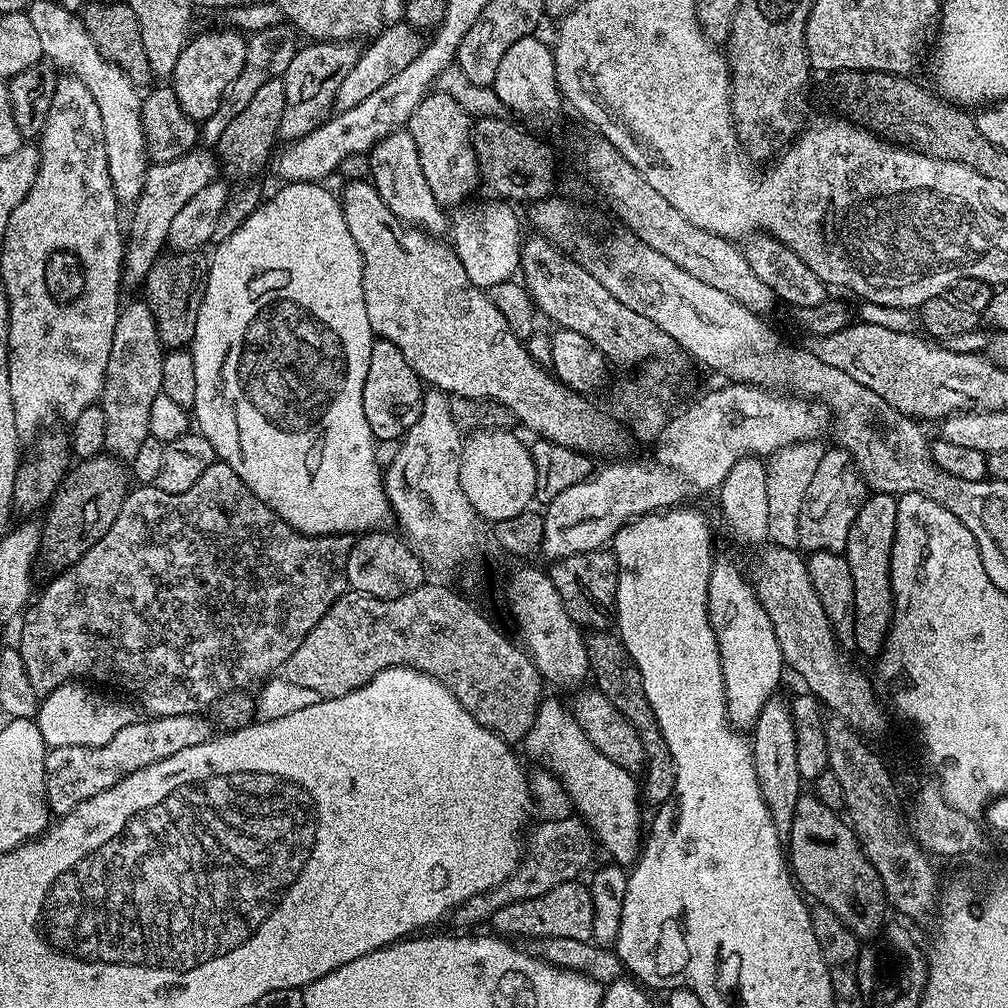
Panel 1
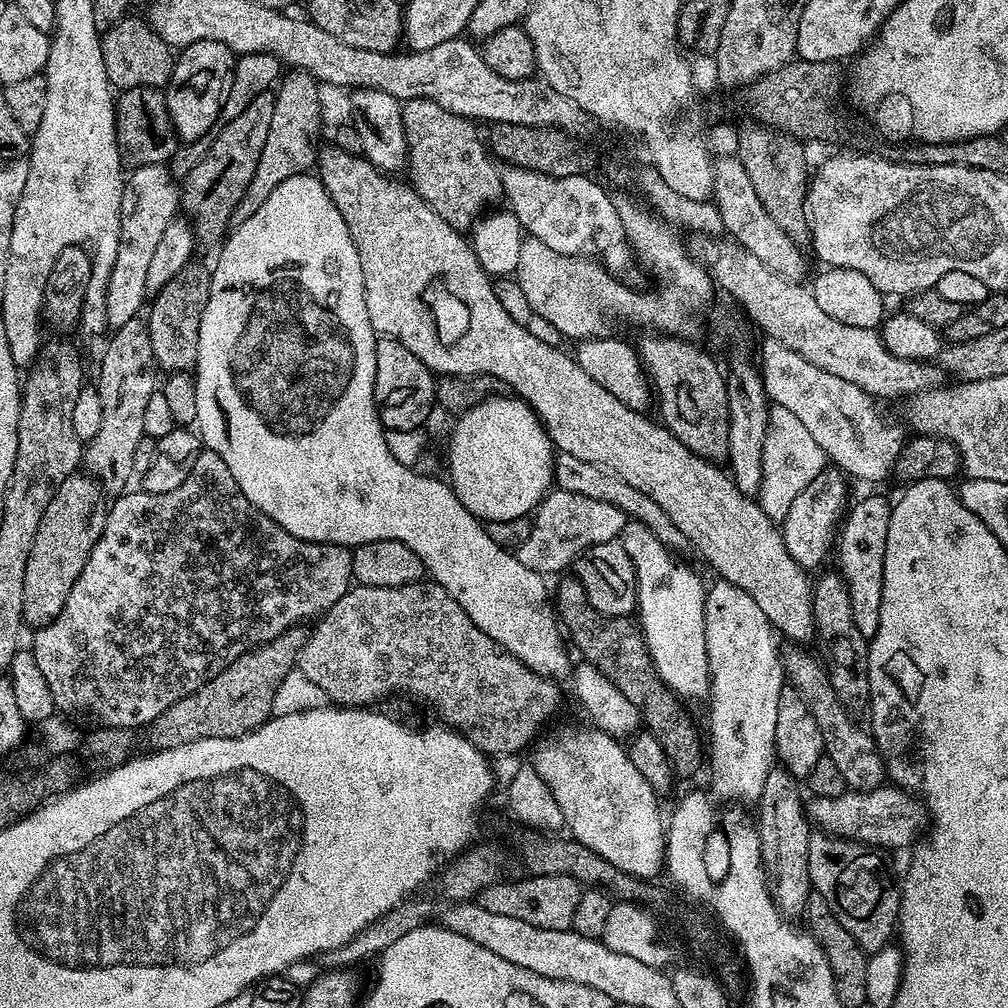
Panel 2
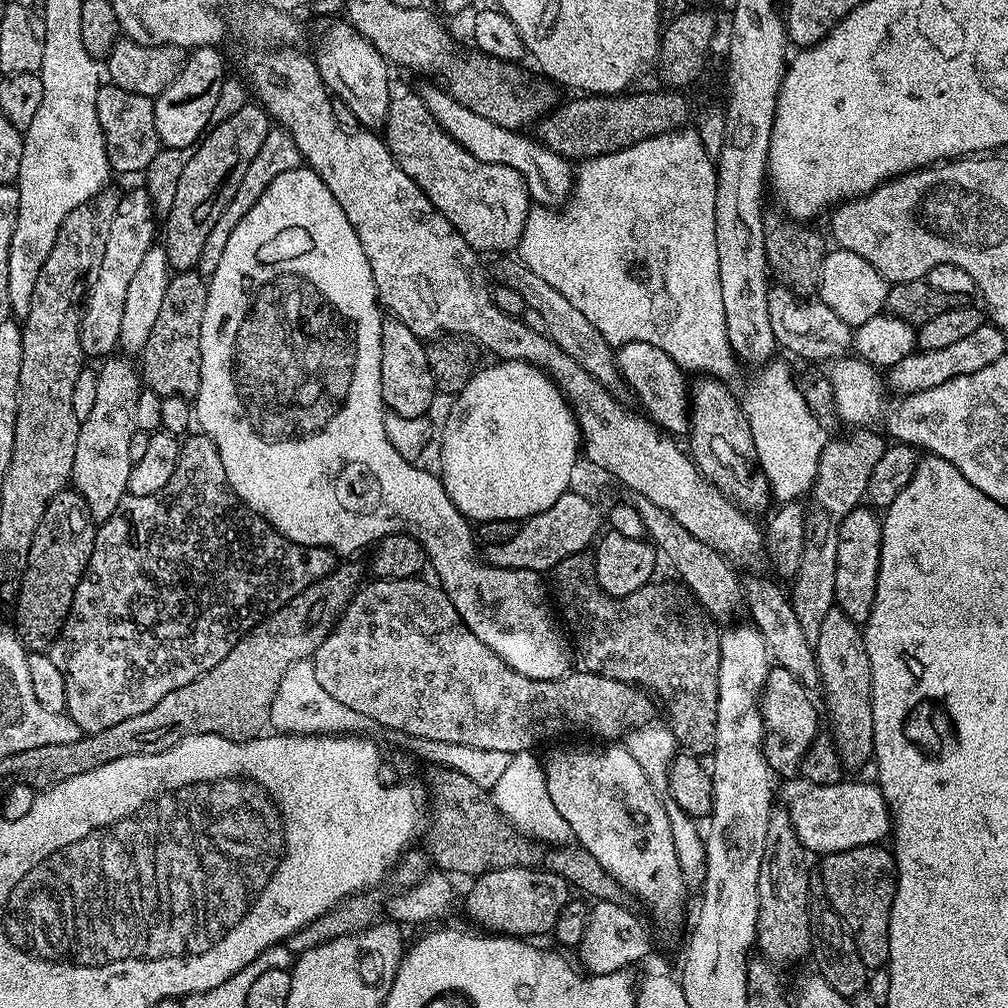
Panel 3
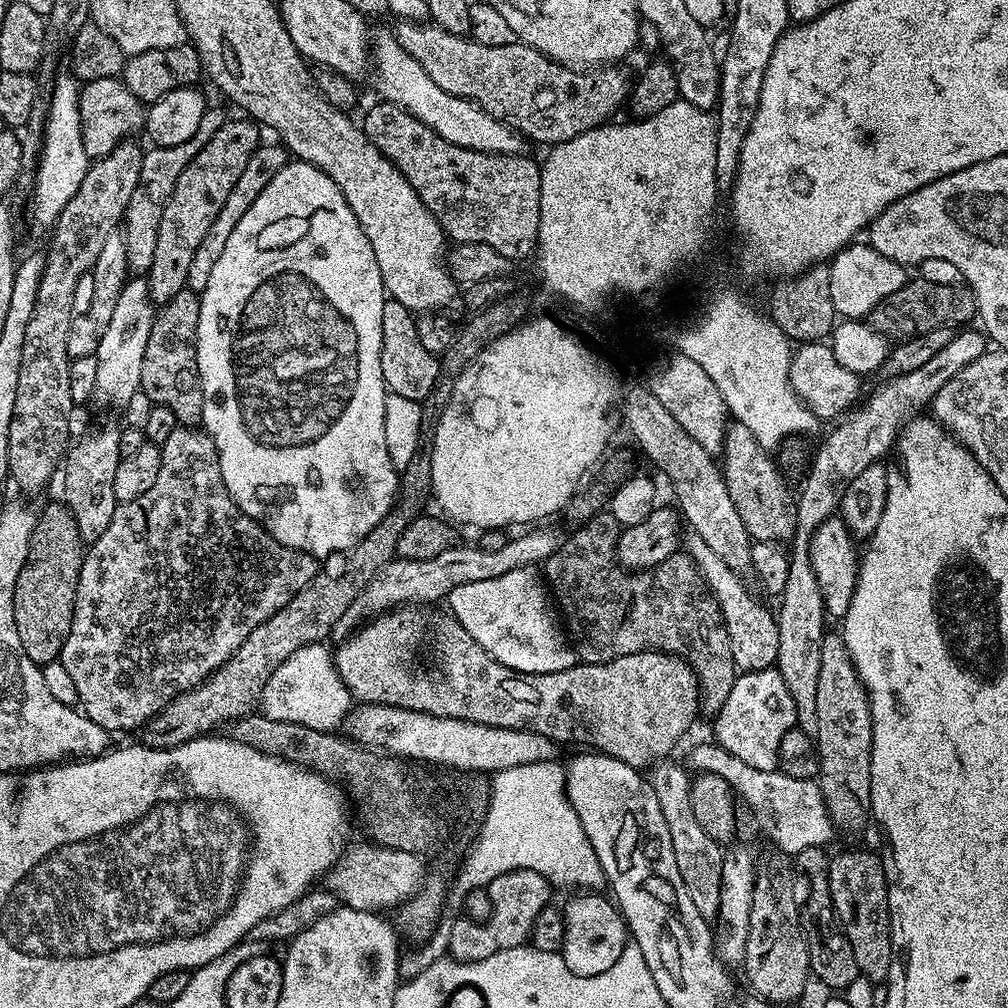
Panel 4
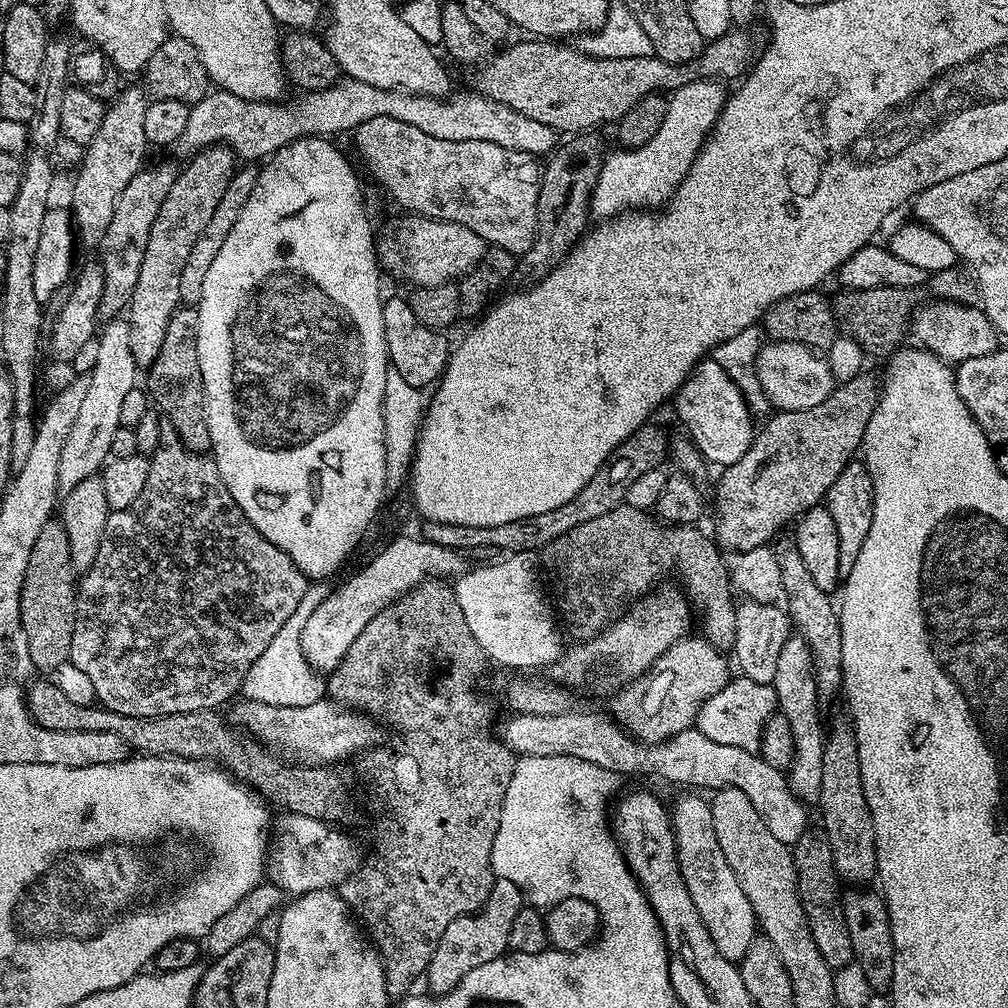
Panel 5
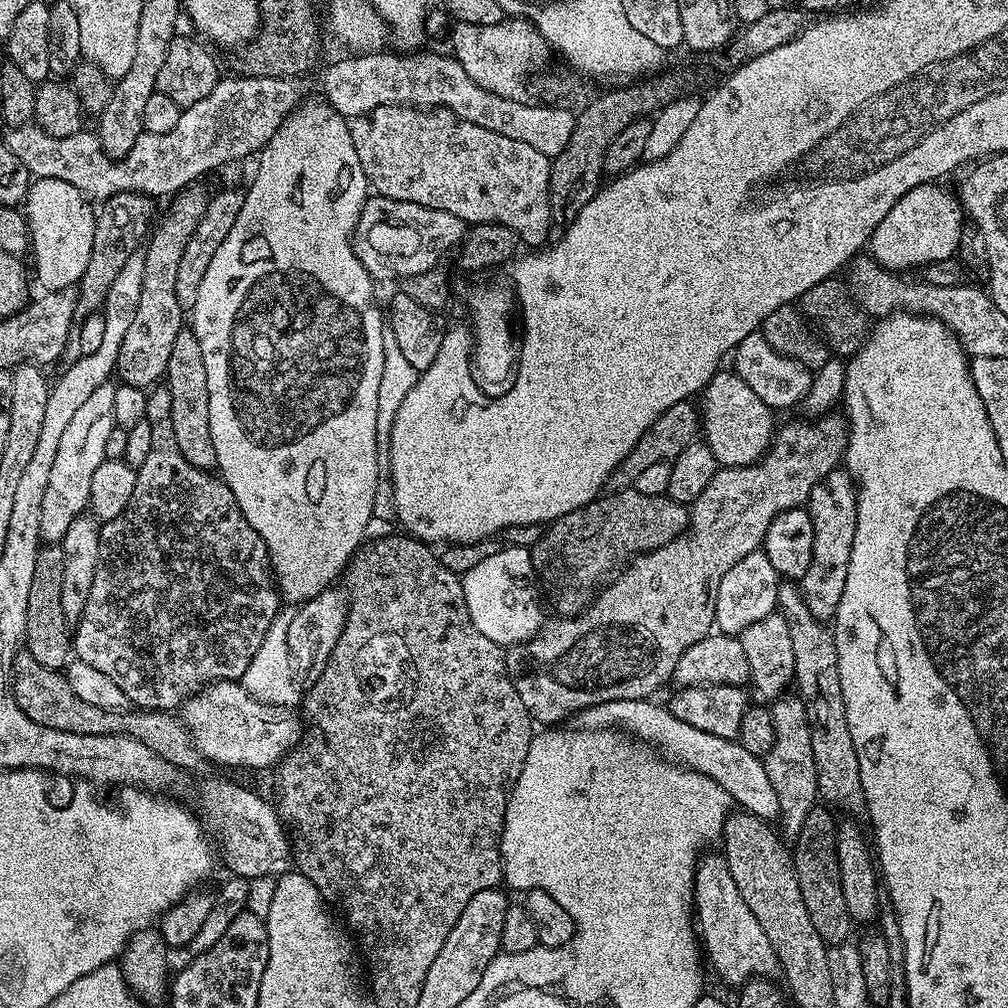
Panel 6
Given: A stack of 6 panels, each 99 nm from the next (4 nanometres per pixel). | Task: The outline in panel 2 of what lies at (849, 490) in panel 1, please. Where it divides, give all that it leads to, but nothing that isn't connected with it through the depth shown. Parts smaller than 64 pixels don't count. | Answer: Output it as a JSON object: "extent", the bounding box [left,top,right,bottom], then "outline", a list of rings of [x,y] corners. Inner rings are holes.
{"extent":[779,466,849,569],"outline":[[[828,466],[825,467],[824,472],[818,474],[818,478],[814,478],[814,482],[810,482],[810,486],[806,486],[806,490],[802,490],[802,494],[798,494],[798,498],[794,498],[794,502],[790,502],[790,510],[787,511],[786,518],[779,525],[779,529],[786,542],[786,550],[790,558],[794,558],[794,562],[798,562],[800,568],[819,569],[828,547],[831,544],[833,547],[842,513],[849,503],[847,483],[849,484],[849,481],[839,468]]]}

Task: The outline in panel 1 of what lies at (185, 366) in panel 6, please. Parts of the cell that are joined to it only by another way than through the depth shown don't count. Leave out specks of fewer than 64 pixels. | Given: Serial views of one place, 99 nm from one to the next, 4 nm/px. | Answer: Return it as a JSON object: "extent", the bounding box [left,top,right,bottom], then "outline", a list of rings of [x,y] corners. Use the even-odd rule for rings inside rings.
{"extent":[142,251,209,349],"outline":[[[203,251],[164,254],[150,270],[142,285],[148,308],[158,326],[158,338],[165,349],[188,348],[198,326],[198,310],[208,281],[209,257]]]}

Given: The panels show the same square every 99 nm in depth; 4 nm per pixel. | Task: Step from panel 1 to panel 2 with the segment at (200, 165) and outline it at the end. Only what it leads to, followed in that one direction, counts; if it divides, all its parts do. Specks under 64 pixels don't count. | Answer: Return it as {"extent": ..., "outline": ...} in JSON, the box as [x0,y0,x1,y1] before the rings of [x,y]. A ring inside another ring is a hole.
{"extent":[104,164,182,330],"outline":[[[162,164],[132,168],[127,173],[120,207],[118,256],[114,258],[114,270],[110,270],[108,289],[104,295],[104,313],[108,319],[109,329],[115,330],[126,326],[126,322],[137,319],[145,307],[146,273],[154,249],[162,239],[166,226],[170,226],[170,222],[177,219],[182,208],[181,189],[177,185],[175,188],[172,183],[174,183],[172,173]]]}

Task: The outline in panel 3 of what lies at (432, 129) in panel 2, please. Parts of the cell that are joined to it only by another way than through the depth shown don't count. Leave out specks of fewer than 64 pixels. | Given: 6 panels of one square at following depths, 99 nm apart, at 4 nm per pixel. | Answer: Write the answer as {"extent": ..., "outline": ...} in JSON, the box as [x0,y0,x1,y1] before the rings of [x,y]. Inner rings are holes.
{"extent":[382,92,530,254],"outline":[[[404,92],[393,95],[390,106],[388,107],[388,115],[384,117],[384,127],[382,129],[382,139],[388,145],[388,149],[392,151],[392,156],[398,162],[398,166],[402,166],[402,170],[406,170],[406,174],[410,174],[410,178],[416,185],[424,191],[428,201],[435,206],[439,212],[450,222],[450,226],[454,226],[454,230],[458,230],[458,234],[462,234],[462,238],[466,238],[466,242],[471,248],[476,249],[477,253],[484,252],[504,252],[500,254],[508,254],[511,250],[519,249],[522,232],[526,226],[526,218],[530,211],[530,197],[528,195],[528,187],[522,178],[522,174],[518,174],[516,170],[510,166],[498,166],[490,162],[478,162],[478,158],[474,158],[474,154],[470,154],[458,142],[454,142],[454,138],[450,138],[450,134],[446,134],[446,130],[442,130],[442,126],[434,118],[434,114],[430,114],[427,104],[424,103],[423,95],[412,92]]]}

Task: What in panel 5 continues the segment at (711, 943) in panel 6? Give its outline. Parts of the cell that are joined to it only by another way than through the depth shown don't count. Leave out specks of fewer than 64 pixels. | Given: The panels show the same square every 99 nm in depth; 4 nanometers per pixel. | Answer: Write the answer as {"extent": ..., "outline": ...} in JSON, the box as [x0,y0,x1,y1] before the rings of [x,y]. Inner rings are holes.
{"extent":[670,794,758,962],"outline":[[[700,794],[684,795],[688,796],[678,797],[676,805],[670,808],[682,882],[690,898],[694,898],[694,910],[698,910],[706,930],[710,930],[710,938],[714,938],[718,954],[727,960],[739,962],[748,952],[750,942],[758,935],[756,915],[750,906],[750,898],[746,898],[746,894],[742,894],[742,886],[738,886],[734,870],[730,870],[730,862],[726,862],[726,854],[722,854],[722,846],[718,846],[711,803],[705,797],[703,800]]]}

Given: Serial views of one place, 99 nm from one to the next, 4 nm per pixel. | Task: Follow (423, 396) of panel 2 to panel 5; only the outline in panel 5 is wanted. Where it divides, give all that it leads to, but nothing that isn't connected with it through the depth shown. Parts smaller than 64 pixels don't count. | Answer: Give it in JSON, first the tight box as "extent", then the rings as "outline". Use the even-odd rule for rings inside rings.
{"extent":[384,295,450,390],"outline":[[[402,295],[387,297],[384,300],[384,333],[391,367],[410,386],[421,390],[427,389],[427,384],[435,385],[444,374],[450,355],[450,343],[443,331],[422,326],[418,318],[414,318],[414,310],[408,305],[407,299]]]}

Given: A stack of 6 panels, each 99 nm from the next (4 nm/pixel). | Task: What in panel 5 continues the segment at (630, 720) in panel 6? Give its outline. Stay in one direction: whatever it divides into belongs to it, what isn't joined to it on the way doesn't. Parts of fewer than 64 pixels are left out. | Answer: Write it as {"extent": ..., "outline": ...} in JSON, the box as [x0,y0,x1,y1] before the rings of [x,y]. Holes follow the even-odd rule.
{"extent":[502,710,809,846],"outline":[[[569,710],[557,716],[521,716],[509,715],[509,720],[504,724],[502,739],[504,745],[517,757],[522,756],[573,756],[582,758],[586,762],[594,762],[594,766],[602,766],[606,770],[623,774],[625,777],[632,776],[635,772],[653,772],[672,784],[685,784],[688,790],[715,790],[717,788],[737,788],[750,798],[754,810],[758,810],[758,818],[766,822],[766,830],[778,838],[778,842],[789,846],[795,844],[798,838],[802,838],[804,832],[809,831],[808,812],[805,801],[800,800],[792,792],[788,785],[788,777],[784,772],[774,770],[774,766],[766,766],[766,762],[758,754],[738,750],[738,746],[722,746],[722,742],[714,742],[706,738],[694,726],[682,730],[677,736],[670,737],[660,744],[642,744],[635,736],[629,734],[615,719],[607,715],[595,716],[592,712],[575,712]]]}

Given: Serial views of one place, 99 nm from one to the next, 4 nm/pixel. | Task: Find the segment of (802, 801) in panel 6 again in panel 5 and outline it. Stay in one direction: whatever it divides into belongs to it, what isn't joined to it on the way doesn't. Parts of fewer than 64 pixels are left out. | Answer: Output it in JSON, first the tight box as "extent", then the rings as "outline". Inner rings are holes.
{"extent":[772,635,826,802],"outline":[[[789,635],[788,641],[778,654],[778,666],[774,669],[772,684],[776,689],[776,702],[779,715],[790,722],[790,730],[794,733],[794,758],[786,769],[788,785],[798,799],[805,802],[816,802],[822,790],[822,750],[826,735],[825,725],[820,725],[820,707],[822,702],[816,695],[816,679],[812,655],[801,636]]]}

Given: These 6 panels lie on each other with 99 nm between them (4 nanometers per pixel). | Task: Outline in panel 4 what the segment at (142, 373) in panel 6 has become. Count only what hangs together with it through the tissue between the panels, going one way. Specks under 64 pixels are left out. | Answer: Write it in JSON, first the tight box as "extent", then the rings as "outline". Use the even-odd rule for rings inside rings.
{"extent":[146,118,261,306],"outline":[[[228,118],[210,142],[195,155],[194,160],[178,178],[176,189],[162,210],[154,260],[146,273],[148,295],[151,296],[153,305],[161,306],[170,302],[174,294],[188,286],[186,274],[190,274],[190,261],[194,259],[198,246],[202,246],[202,238],[206,238],[206,230],[210,230],[210,222],[218,218],[222,202],[226,202],[230,190],[234,190],[234,182],[242,178],[242,170],[246,170],[250,154],[254,154],[254,150],[261,147],[261,125],[251,118],[240,119],[244,120]]]}

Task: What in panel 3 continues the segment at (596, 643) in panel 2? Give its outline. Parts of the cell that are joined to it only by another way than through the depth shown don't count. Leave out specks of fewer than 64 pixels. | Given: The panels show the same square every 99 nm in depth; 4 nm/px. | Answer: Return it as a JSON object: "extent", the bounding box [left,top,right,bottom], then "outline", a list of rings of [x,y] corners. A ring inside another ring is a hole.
{"extent":[550,551,720,754],"outline":[[[587,551],[562,558],[562,562],[558,562],[550,572],[550,588],[554,593],[555,607],[562,620],[564,615],[566,628],[568,623],[568,628],[572,631],[571,639],[579,659],[580,656],[584,659],[583,667],[611,680],[639,686],[653,697],[660,696],[664,712],[668,715],[666,723],[676,735],[677,745],[692,754],[707,753],[716,743],[720,632],[704,632],[700,624],[683,624],[676,617],[675,594],[666,585],[656,583],[649,582],[642,590],[629,596],[617,598],[606,594],[596,577],[592,556]]]}

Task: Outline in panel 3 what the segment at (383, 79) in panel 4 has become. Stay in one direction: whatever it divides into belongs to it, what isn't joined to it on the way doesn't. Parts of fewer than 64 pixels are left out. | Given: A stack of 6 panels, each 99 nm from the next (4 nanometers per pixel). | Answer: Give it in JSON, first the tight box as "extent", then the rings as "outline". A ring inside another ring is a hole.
{"extent":[422,88,574,209],"outline":[[[430,88],[422,92],[424,103],[427,104],[430,114],[454,138],[454,142],[462,145],[467,152],[474,154],[478,162],[490,162],[498,166],[510,166],[522,174],[522,178],[528,187],[528,195],[537,205],[555,209],[563,205],[572,195],[574,183],[574,170],[563,156],[557,155],[544,147],[538,140],[529,136],[520,136],[517,129],[498,126],[490,122],[490,118],[482,118],[474,114],[466,106],[462,106],[453,96],[441,92],[441,94]]]}

